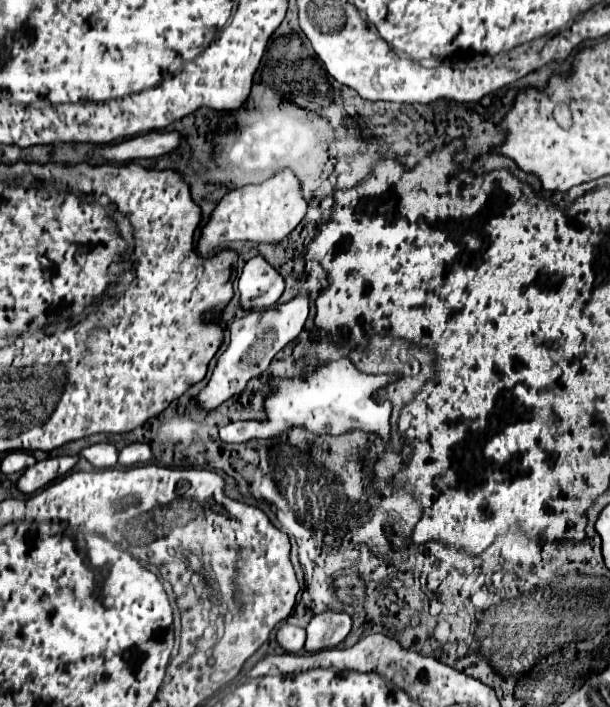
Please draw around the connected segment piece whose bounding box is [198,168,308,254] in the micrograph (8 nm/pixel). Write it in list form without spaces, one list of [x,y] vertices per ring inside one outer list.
[[[282,168],[262,184],[248,184],[228,192],[216,206],[210,222],[204,226],[198,250],[206,254],[208,248],[232,240],[278,242],[300,224],[300,220],[306,216],[306,208],[308,204],[302,196],[300,180],[290,168]]]

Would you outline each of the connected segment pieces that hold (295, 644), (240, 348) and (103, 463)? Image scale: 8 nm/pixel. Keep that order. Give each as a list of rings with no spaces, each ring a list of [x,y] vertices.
[[[282,624],[282,628],[276,632],[276,642],[286,650],[286,652],[300,652],[304,648],[306,640],[306,630],[290,624]]]
[[[302,292],[294,296],[292,300],[278,304],[272,310],[252,310],[244,318],[238,318],[230,324],[230,344],[226,352],[218,358],[216,370],[204,390],[198,394],[198,404],[204,408],[216,408],[228,398],[240,394],[246,386],[246,382],[254,376],[260,376],[268,366],[270,360],[288,344],[292,342],[304,328],[304,322],[308,318],[308,292]]]
[[[92,444],[80,452],[94,468],[114,468],[118,464],[118,452],[112,444]]]

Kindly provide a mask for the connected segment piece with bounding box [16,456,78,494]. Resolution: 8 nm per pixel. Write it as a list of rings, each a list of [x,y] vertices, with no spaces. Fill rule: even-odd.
[[[58,456],[40,460],[18,478],[16,488],[22,494],[34,494],[40,488],[48,486],[50,482],[54,482],[58,476],[64,476],[76,464],[76,460],[78,460],[76,456]]]

